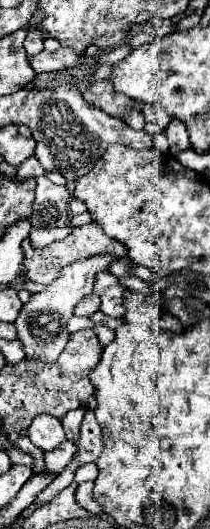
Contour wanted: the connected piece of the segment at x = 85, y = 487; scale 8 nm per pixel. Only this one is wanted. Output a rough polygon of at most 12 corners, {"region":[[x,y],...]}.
{"region":[[92,481],[80,483],[76,501],[90,513],[102,509],[92,501]]}

